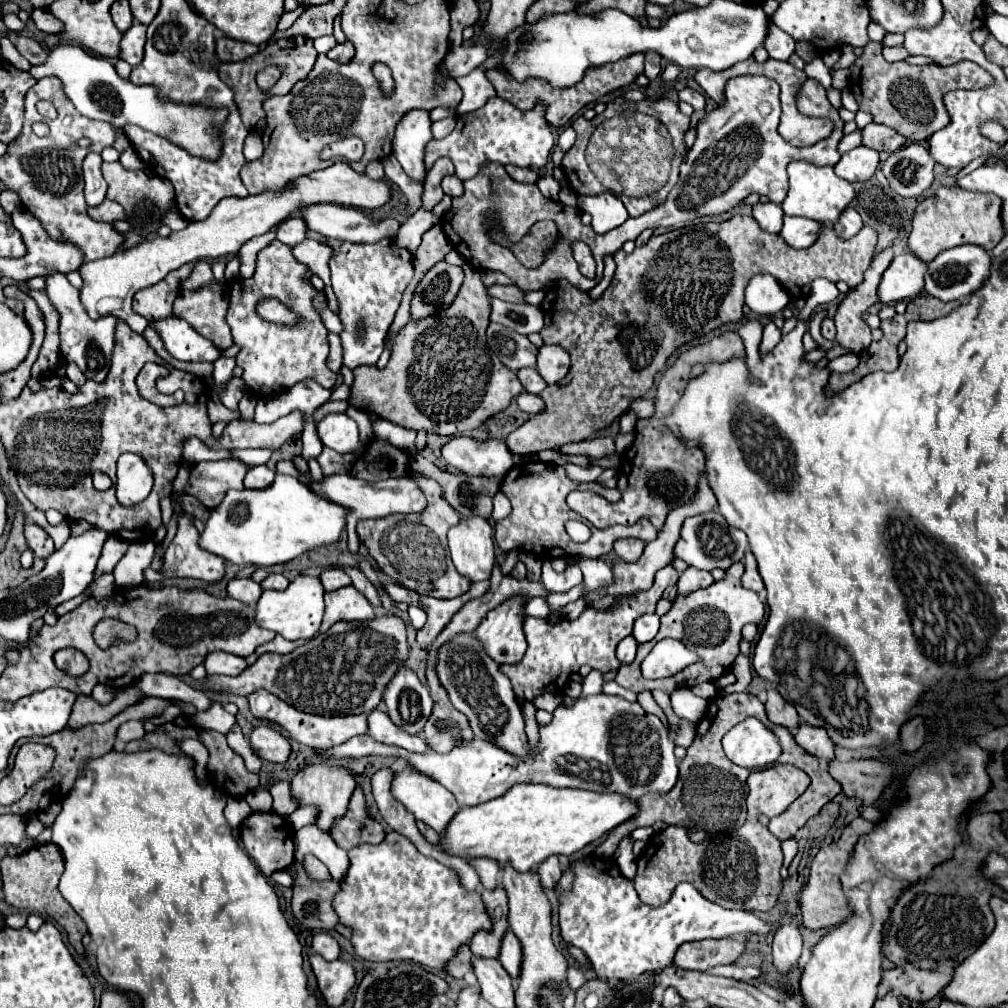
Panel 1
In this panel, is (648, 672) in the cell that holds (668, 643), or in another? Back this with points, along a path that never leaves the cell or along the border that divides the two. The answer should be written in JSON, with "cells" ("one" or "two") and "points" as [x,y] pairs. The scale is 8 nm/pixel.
{"cells":"one","points":[[658,658]]}

